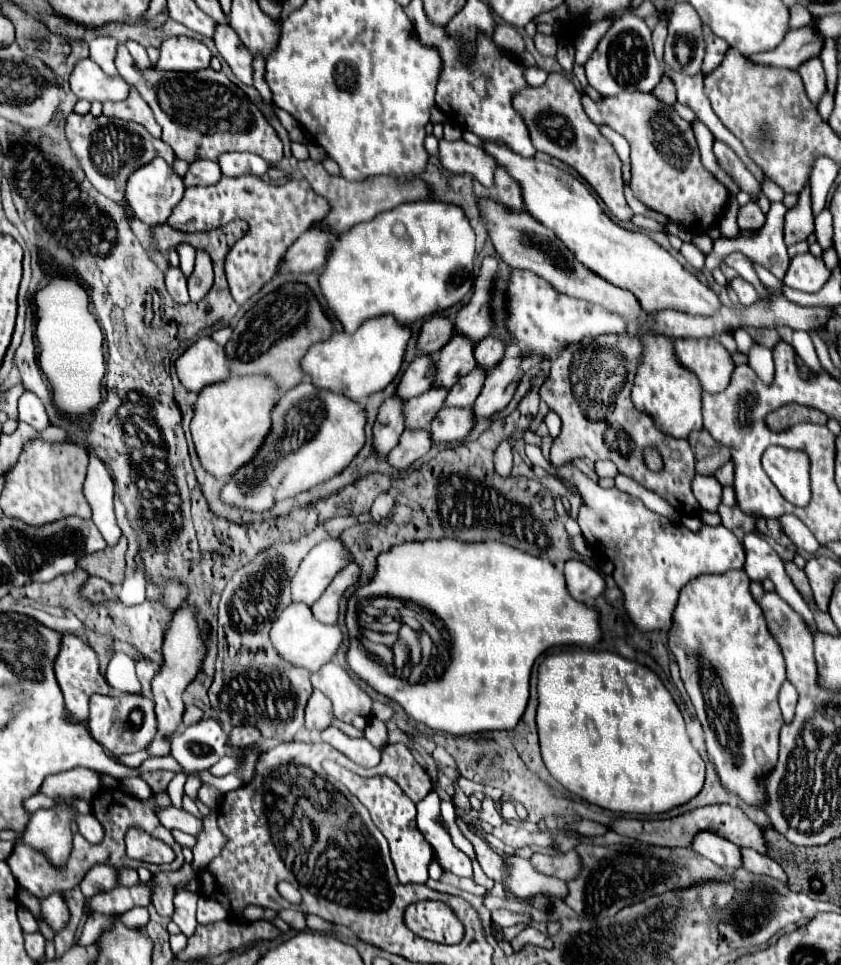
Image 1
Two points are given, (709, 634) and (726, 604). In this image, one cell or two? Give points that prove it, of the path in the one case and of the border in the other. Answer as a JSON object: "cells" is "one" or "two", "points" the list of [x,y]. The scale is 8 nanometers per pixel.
{"cells":"one","points":[[722,632]]}

